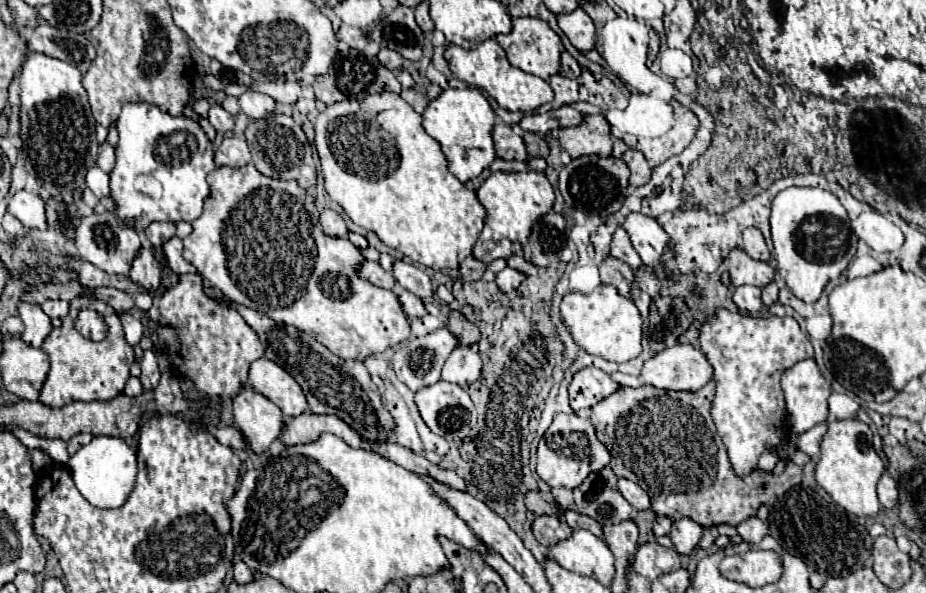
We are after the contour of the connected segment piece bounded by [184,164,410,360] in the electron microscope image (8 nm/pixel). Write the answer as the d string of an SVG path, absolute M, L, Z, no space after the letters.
M246 164L242 168L226 168L226 166L214 168L214 174L210 174L208 182L210 182L210 198L206 198L206 206L204 206L204 212L200 214L200 218L196 218L192 222L192 234L184 238L184 258L190 264L194 264L196 270L204 278L208 278L214 284L214 288L218 288L230 302L258 310L258 312L270 316L274 322L294 326L302 332L312 332L312 334L316 334L316 340L322 342L332 354L338 354L340 358L346 358L346 360L366 360L368 356L384 352L410 336L410 324L408 324L406 312L402 310L402 304L398 302L398 296L392 290L378 288L372 282L366 282L364 278L358 276L358 270L364 262L360 250L346 236L334 238L322 230L322 226L318 222L318 210L316 210L314 198L306 190L302 190L294 180L284 182L284 180L276 180L276 178L266 178L264 174L258 174L258 170L254 170L252 164Z

